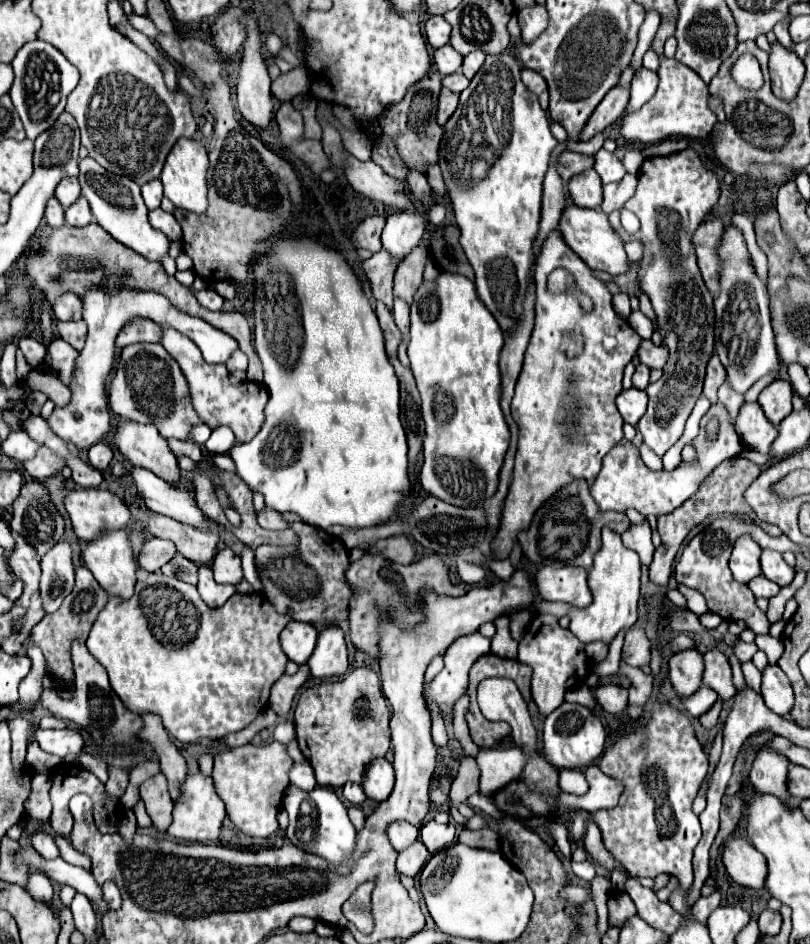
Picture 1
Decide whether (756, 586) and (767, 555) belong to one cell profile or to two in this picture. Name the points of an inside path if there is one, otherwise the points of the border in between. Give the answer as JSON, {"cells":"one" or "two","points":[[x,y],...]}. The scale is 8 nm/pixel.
{"cells":"two","points":[[762,575],[772,580],[772,582],[776,582],[776,584],[778,584],[778,586],[781,587]]}

